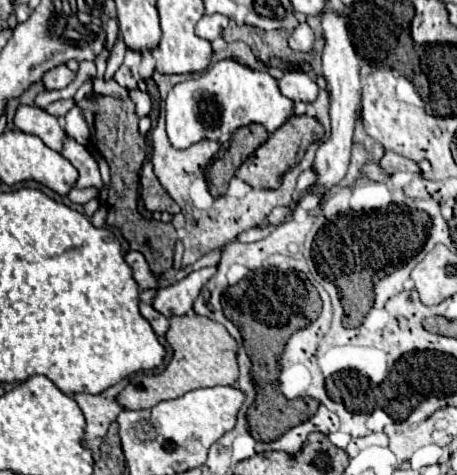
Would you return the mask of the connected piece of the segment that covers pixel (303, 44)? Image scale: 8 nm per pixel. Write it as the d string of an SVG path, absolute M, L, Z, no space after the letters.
M299 24L293 34L289 36L289 48L291 50L301 50L307 52L313 48L313 32L307 24Z

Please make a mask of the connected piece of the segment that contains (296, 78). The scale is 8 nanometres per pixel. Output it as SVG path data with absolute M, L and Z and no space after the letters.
M301 70L285 72L283 78L279 80L279 88L289 100L301 100L301 102L313 102L319 92L317 84Z

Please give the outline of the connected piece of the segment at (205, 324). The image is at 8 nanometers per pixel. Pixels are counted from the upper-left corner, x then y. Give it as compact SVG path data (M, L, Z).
M189 312L185 316L173 316L171 326L167 330L167 342L173 348L173 358L167 364L167 368L161 374L145 374L137 372L129 376L127 386L119 392L117 402L127 410L139 410L139 408L153 408L155 404L163 400L179 398L191 390L197 388L209 388L209 386L233 386L239 376L235 352L237 342L229 336L225 326L205 318L197 316L195 312Z

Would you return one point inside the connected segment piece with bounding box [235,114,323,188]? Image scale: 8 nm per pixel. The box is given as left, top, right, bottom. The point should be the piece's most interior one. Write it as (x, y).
(265, 167)

